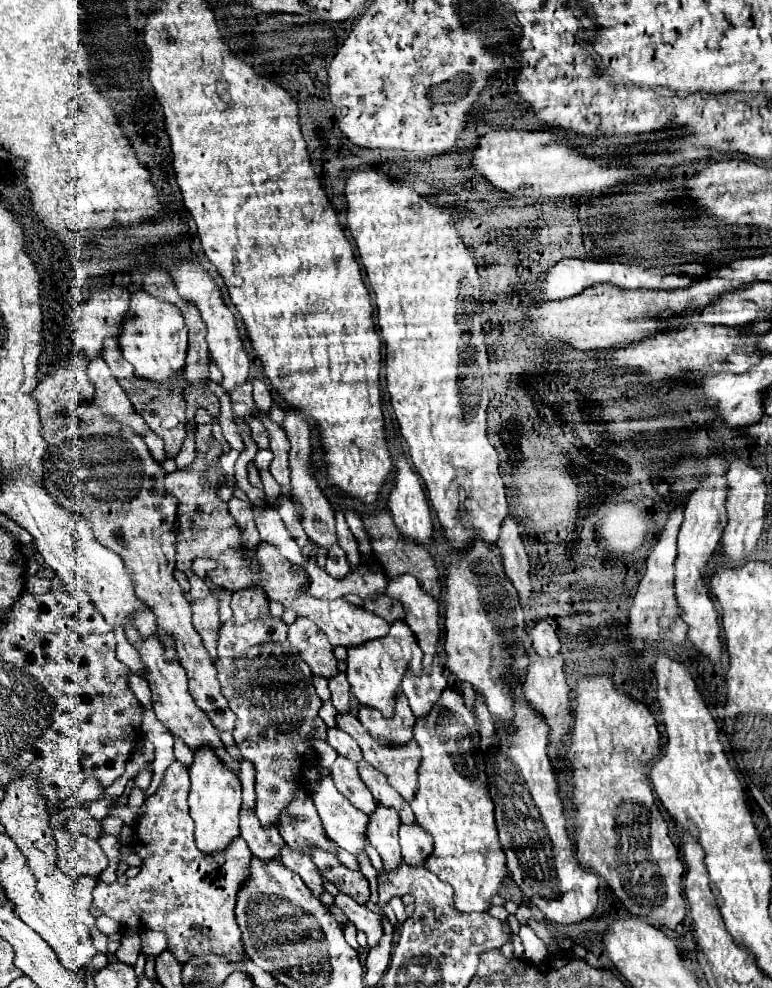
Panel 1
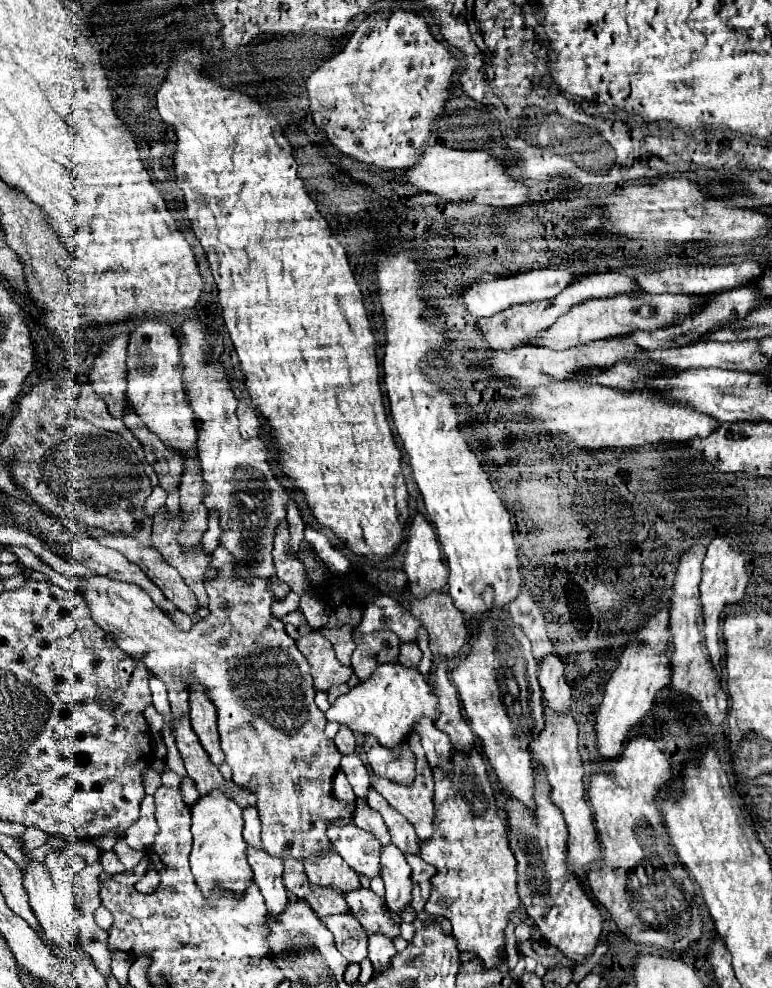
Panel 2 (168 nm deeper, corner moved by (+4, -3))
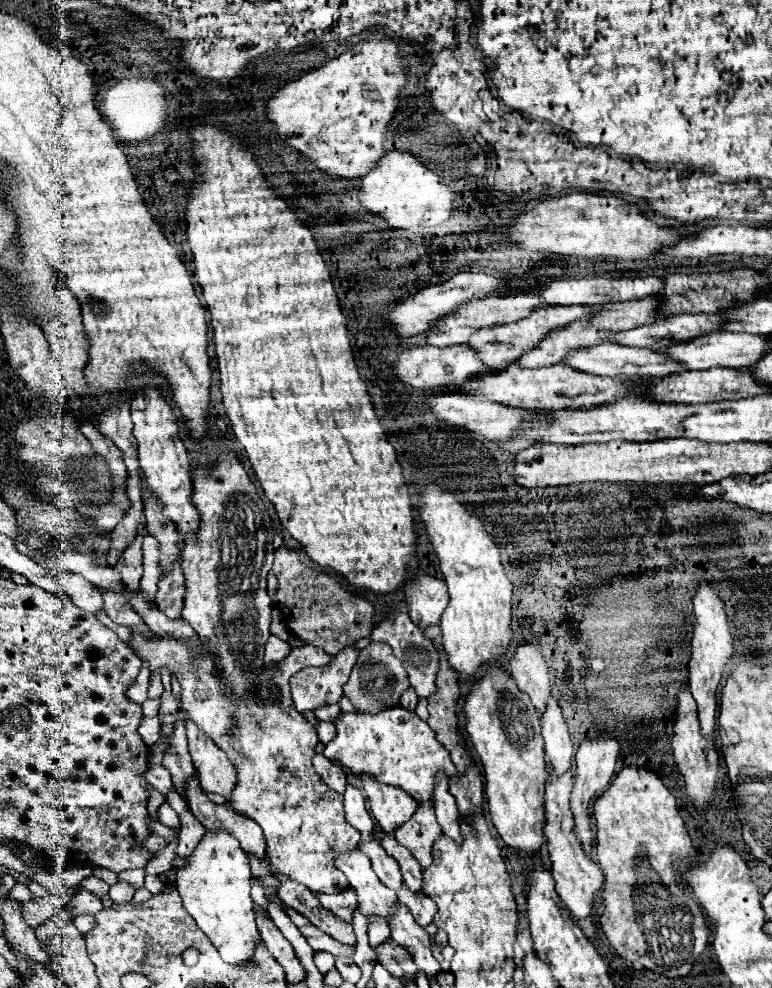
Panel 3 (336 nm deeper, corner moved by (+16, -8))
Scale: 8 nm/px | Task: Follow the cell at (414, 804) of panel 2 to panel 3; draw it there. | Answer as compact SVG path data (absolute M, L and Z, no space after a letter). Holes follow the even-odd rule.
M418 807L416 815L396 831L396 841L406 847L416 861L426 869L432 863L434 841L442 837L442 827L436 821L432 807Z

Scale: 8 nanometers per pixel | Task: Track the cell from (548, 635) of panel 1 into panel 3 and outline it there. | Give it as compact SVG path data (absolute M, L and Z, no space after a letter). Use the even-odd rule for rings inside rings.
M554 697L548 701L548 711L542 715L542 737L546 745L546 759L552 771L560 777L572 767L574 745L568 735L568 727L564 723L562 711Z

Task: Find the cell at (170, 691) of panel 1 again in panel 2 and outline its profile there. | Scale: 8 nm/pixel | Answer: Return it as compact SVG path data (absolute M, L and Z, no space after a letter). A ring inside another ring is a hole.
M172 716L172 736L174 736L180 756L184 760L186 772L196 782L200 794L220 790L220 792L228 794L232 800L236 800L242 808L256 804L256 794L252 794L252 790L240 788L232 780L226 780L218 772L216 764L210 762L206 750L200 746L200 742L190 726L188 716Z

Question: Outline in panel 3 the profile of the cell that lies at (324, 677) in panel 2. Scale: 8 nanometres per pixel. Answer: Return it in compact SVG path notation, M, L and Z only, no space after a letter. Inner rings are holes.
M344 647L328 665L306 667L290 679L294 709L298 713L316 711L324 705L338 703L342 697L342 687L350 677L350 671L358 657L358 647Z

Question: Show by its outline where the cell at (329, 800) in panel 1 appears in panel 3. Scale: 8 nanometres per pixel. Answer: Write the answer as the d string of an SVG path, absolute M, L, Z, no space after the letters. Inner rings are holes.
M350 851L336 859L336 867L346 875L350 885L358 893L358 903L362 915L372 919L374 915L390 921L396 913L396 891L384 887L370 867L370 859L360 851Z

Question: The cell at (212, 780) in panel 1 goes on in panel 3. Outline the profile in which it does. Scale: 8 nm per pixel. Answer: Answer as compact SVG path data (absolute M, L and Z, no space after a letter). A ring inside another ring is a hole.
M208 831L196 851L188 857L188 865L176 875L176 889L182 897L184 909L208 935L224 963L244 967L254 961L254 949L262 937L256 925L254 901L250 897L252 873L248 857L240 851L240 843L236 843L228 831Z

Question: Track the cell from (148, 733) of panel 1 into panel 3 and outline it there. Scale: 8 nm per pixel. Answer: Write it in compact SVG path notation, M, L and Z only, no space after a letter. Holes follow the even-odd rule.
M164 802L158 809L159 821L171 828L181 829L181 822L177 813L171 808L169 803Z

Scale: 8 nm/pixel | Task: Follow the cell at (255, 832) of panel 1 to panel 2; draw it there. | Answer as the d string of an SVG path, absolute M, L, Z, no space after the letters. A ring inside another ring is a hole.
M248 848L246 854L254 872L254 882L266 900L268 912L272 916L280 914L288 902L286 886L282 882L282 860L268 854L264 848Z

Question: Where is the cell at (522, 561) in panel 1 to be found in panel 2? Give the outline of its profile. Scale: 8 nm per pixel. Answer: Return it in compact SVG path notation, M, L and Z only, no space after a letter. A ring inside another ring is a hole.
M522 586L516 600L512 600L512 604L508 604L508 610L510 610L514 622L518 626L522 626L522 630L530 638L532 654L538 662L540 662L540 658L555 652L555 648L548 638L544 614L540 614L540 606L538 606L534 594L526 586Z

